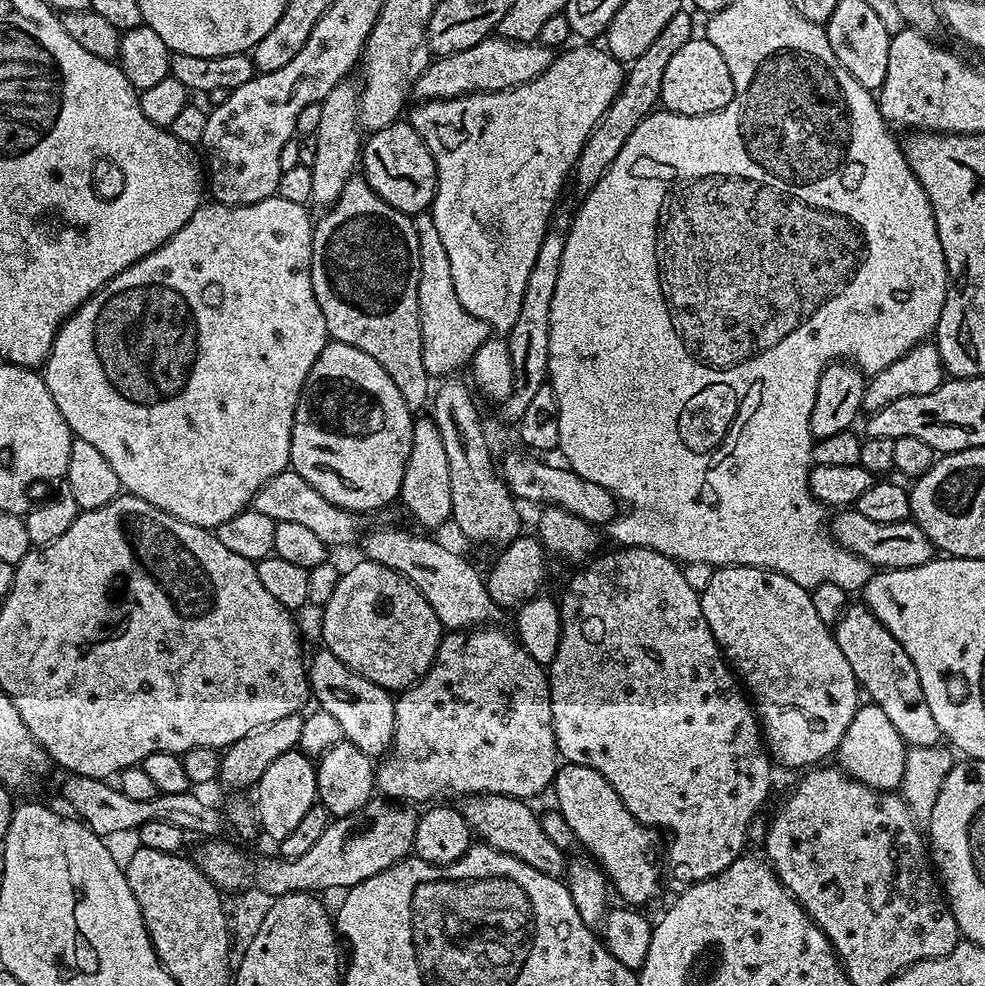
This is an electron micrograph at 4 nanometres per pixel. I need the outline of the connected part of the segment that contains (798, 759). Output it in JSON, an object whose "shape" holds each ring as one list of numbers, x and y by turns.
{"shape":[[737,564,735,566,720,566,713,572,716,573,709,578,708,585,700,592,702,614,706,614,706,622,714,634,716,644,724,653,724,658,728,661,733,673,742,681,747,695,754,705,754,711,759,719,763,735,766,737,766,744,770,749,773,761,777,765,785,764,788,768,800,768,799,770,827,761,824,759,827,756,831,757,839,748,842,738,854,718,856,709,860,707,862,692,854,678,854,670,850,670,850,662,846,662,842,650,838,650,838,642,833,629,826,622,822,622,822,618,818,618,817,612,814,611,813,593,809,589,798,586,798,582,790,582,790,578,786,578,781,572,772,572,769,568,747,568,745,564]]}

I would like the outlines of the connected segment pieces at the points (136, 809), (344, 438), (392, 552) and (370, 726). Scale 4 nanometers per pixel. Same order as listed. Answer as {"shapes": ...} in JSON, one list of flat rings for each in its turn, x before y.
{"shapes":[[[73,776,67,777,68,781,64,784,64,796,68,799,68,804,73,813,79,819,87,824,91,832,97,832,101,838,109,838,108,836,116,836,119,832,128,832,131,830,139,830,143,824,151,820,158,822,166,822,175,828,183,828,185,833,201,832,204,836,212,836,208,838,216,838,223,828,226,828,226,816,223,811,220,812,212,804,207,804,200,796,195,796,192,790,183,792,182,794,166,794,161,792,156,795,150,802,141,802,135,798,126,798,126,794,122,794,119,787,113,786,111,783,95,780,89,776]],[[330,342,322,354,318,354,298,398,292,423,291,471,306,478,322,498,349,512,365,514,384,508,400,494,402,474,406,474,406,462,410,458,413,419,413,409,408,408,402,394,398,394,394,378,390,378,370,354,362,354,362,350,354,350,354,346]],[[372,528,358,540,363,559,373,560,398,574,402,574,430,602,434,614,438,614,441,625,448,630,463,630,496,622,502,609,484,585,484,576,464,556,452,548,427,540,424,536,411,536,402,528]],[[319,650,311,653,307,661,308,687,313,701,326,714,331,714,342,726,345,740,349,740,362,754,380,758,392,747,392,739,396,736,396,702,393,693,387,688,370,682,370,678,362,678,350,666,346,666,332,652]]]}

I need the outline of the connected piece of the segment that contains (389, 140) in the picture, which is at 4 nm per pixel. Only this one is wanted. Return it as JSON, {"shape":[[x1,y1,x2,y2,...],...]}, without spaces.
{"shape":[[397,122,386,126,371,133,363,141,362,175,364,181,374,190,374,194,382,198,382,202,390,202,394,210,402,210,413,218,420,212,429,211,432,199,436,197,434,158,424,139,408,122]]}

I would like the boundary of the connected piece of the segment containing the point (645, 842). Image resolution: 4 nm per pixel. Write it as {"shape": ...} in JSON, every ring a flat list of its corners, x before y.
{"shape":[[561,763,556,769,554,793,555,807,570,822,577,841,585,844,587,855,592,858,608,877,611,887,628,906,644,906,660,892,660,868,656,865,656,836,649,825,638,822,598,770,581,764]]}

